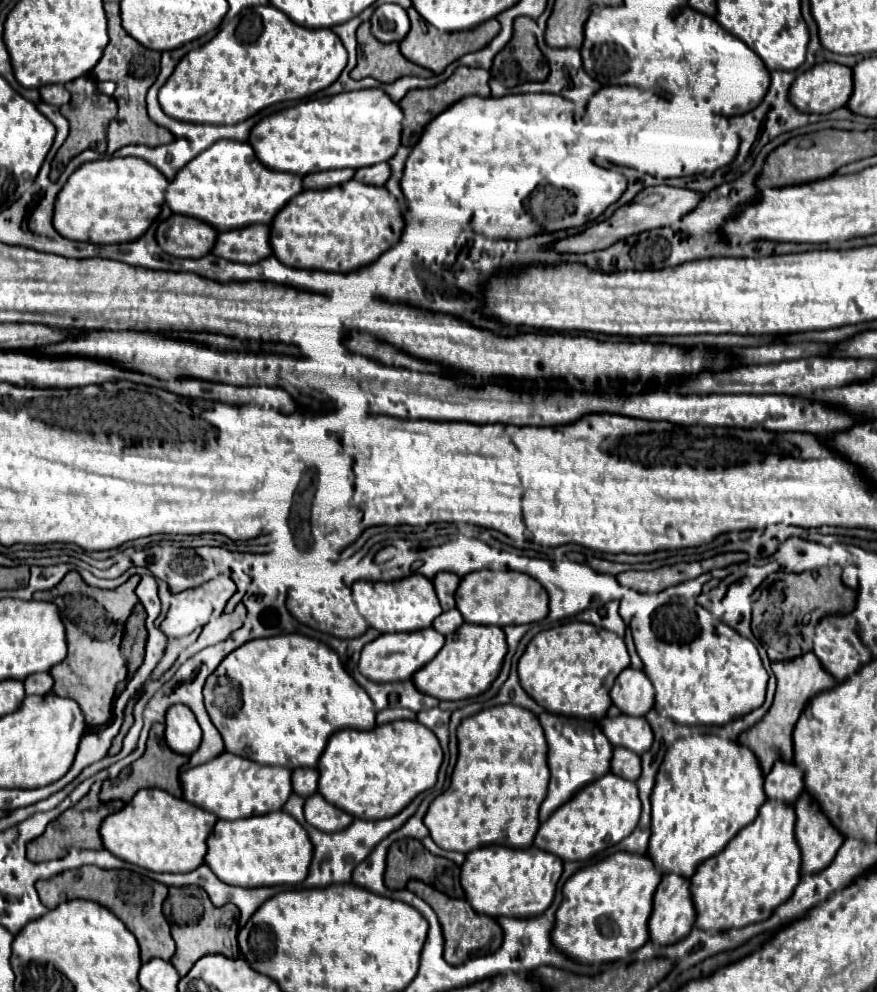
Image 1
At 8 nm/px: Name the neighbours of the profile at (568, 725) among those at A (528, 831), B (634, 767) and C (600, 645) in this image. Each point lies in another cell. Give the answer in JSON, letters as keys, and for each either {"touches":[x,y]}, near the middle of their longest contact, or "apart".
{"A":{"touches":[547,765]},"B":{"touches":[610,759]},"C":{"touches":[571,716]}}

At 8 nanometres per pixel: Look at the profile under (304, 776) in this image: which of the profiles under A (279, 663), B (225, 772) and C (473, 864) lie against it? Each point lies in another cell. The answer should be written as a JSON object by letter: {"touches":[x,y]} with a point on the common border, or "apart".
{"A":{"touches":[304,767]},"B":{"touches":[291,781]},"C":"apart"}

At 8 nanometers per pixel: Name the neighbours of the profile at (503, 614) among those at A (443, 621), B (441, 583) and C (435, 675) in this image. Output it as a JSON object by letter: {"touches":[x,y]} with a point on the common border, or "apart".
{"A":{"touches":[460,613]},"B":{"touches":[454,595]},"C":{"touches":[483,625]}}

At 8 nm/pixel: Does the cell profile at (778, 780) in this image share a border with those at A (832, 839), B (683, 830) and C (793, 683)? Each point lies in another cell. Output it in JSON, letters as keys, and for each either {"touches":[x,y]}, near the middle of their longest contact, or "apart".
{"A":{"touches":[798,797]},"B":{"touches":[763,788]},"C":{"touches":[772,766]}}

